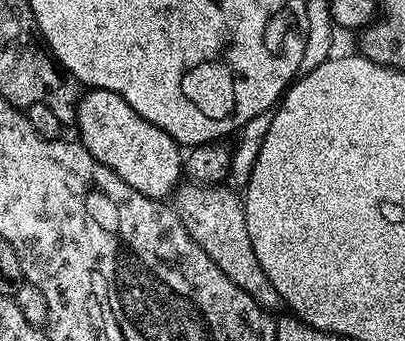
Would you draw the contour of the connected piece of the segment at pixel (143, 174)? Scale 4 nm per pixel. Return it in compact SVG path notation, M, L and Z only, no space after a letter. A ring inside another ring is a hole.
M87 88L78 98L77 129L79 133L77 136L80 138L82 146L97 161L104 163L104 167L108 167L116 175L120 175L120 179L124 179L124 183L128 183L128 187L140 191L140 195L166 199L175 192L184 173L183 150L178 142L172 139L172 135L160 131L160 127L148 123L148 119L144 119L136 111L132 111L132 107L128 107L128 103L124 103L124 99L120 95L107 89Z

